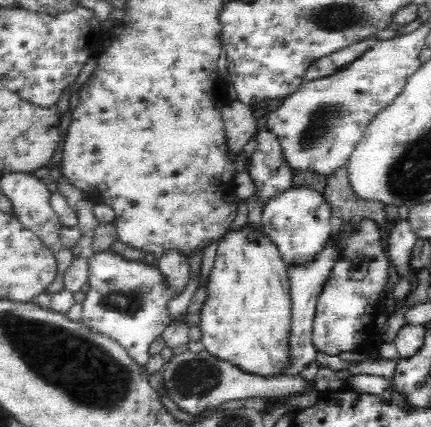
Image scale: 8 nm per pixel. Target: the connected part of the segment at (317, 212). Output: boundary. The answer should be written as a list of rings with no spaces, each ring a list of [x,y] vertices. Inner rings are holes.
[[[292,186],[273,196],[263,208],[261,221],[265,235],[279,248],[287,264],[304,264],[314,260],[334,234],[330,205],[321,193],[307,186]]]

